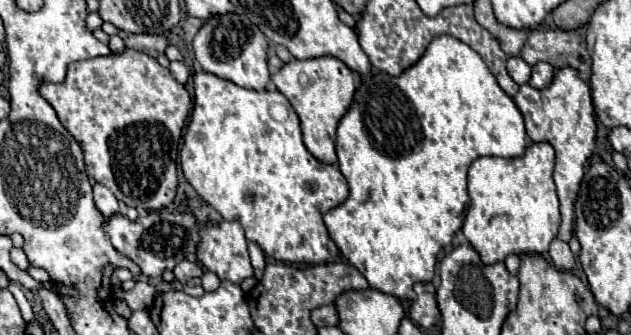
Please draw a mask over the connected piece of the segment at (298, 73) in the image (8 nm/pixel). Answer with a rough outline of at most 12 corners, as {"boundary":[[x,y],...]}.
{"boundary":[[336,57],[294,59],[272,75],[300,117],[306,149],[336,163],[354,101]]}

